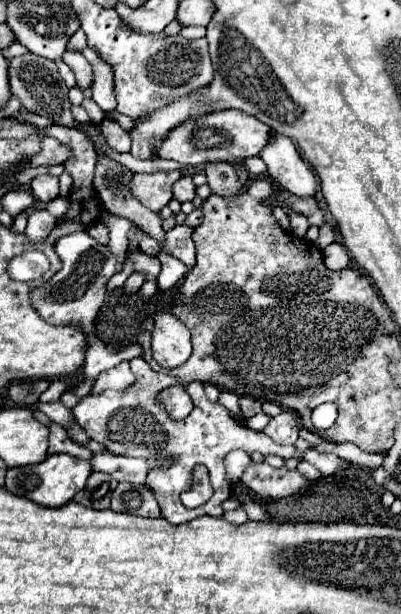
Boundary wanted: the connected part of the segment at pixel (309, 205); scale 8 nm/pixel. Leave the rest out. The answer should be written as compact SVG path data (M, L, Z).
M291 196L289 198L289 208L297 214L303 214L309 224L315 224L315 226L323 226L323 214L321 210L317 208L317 202L313 198L299 198L299 196Z

